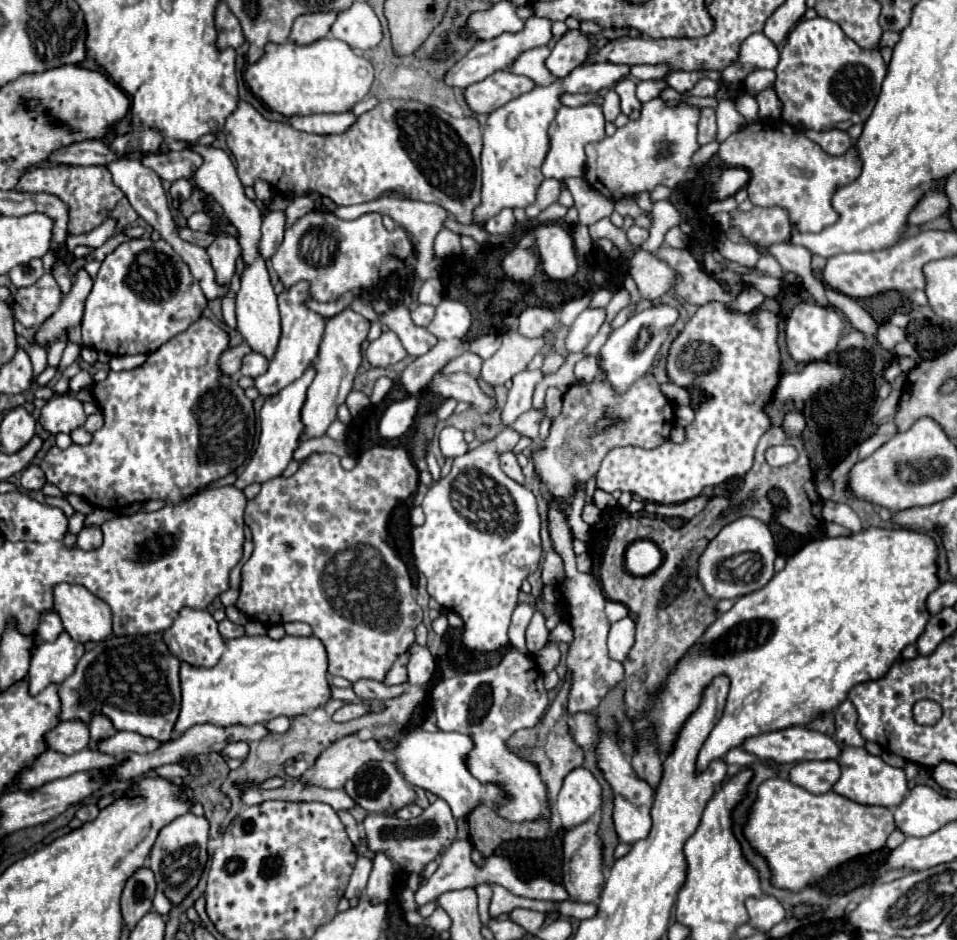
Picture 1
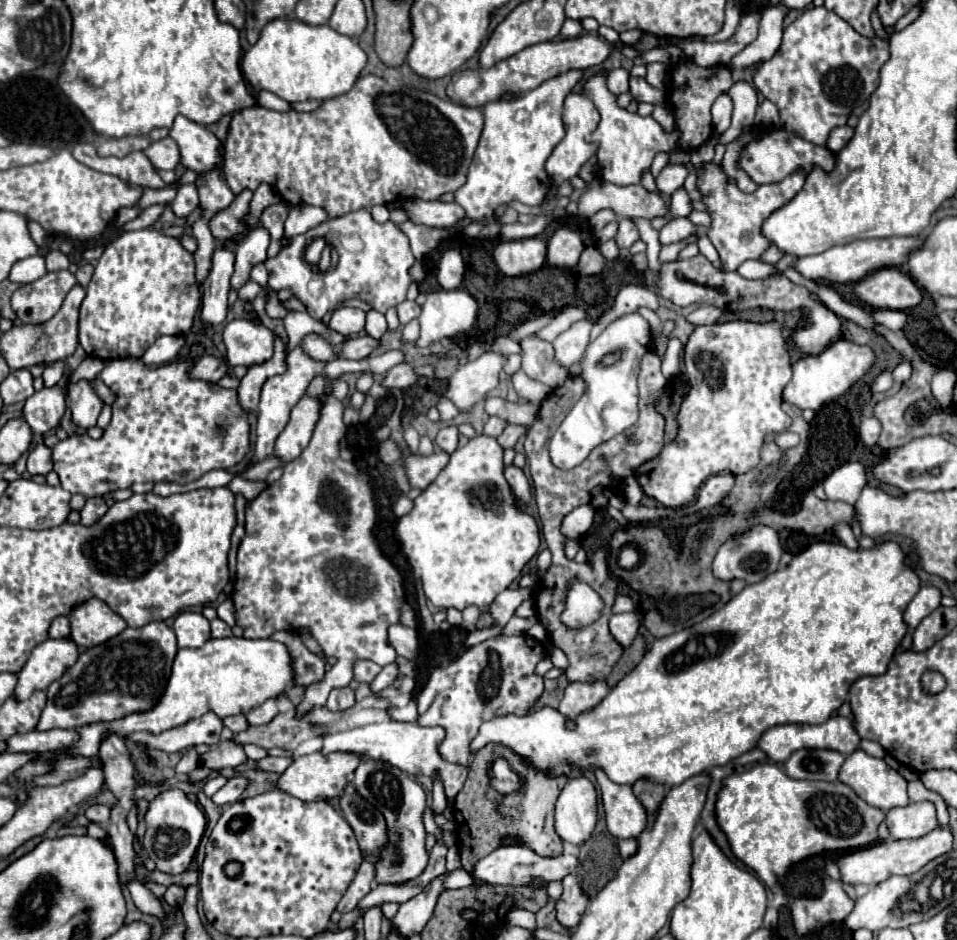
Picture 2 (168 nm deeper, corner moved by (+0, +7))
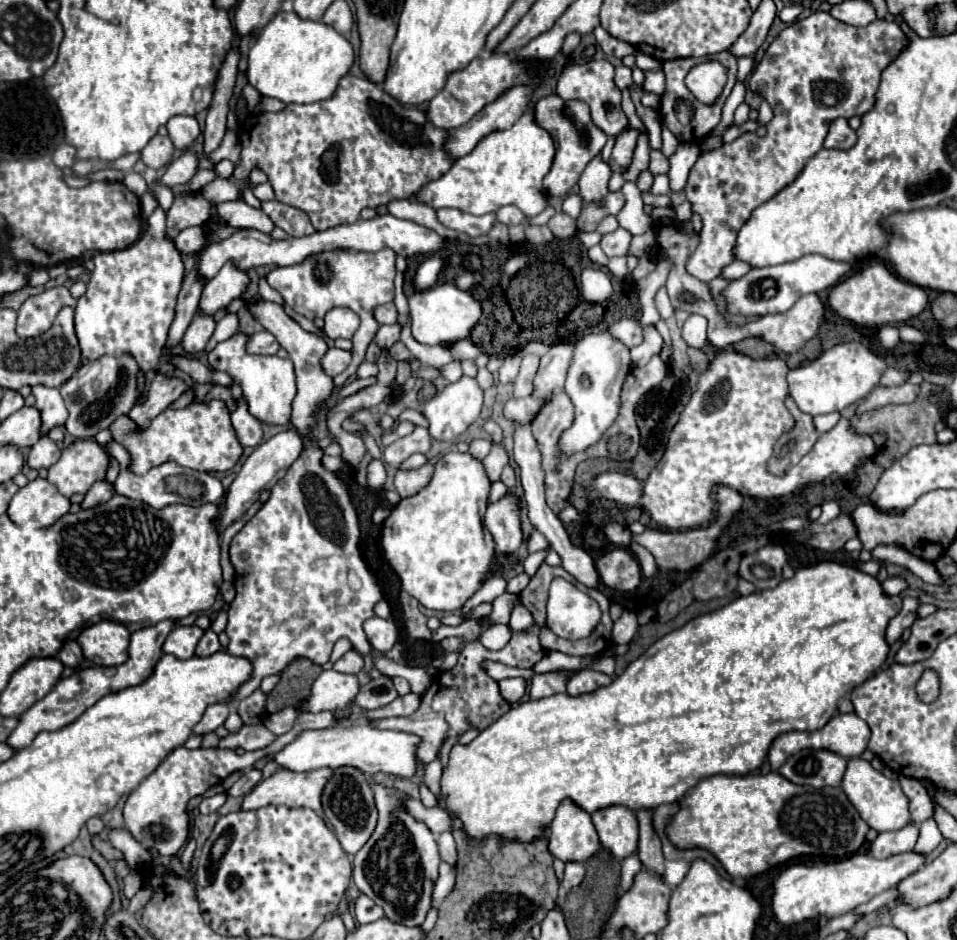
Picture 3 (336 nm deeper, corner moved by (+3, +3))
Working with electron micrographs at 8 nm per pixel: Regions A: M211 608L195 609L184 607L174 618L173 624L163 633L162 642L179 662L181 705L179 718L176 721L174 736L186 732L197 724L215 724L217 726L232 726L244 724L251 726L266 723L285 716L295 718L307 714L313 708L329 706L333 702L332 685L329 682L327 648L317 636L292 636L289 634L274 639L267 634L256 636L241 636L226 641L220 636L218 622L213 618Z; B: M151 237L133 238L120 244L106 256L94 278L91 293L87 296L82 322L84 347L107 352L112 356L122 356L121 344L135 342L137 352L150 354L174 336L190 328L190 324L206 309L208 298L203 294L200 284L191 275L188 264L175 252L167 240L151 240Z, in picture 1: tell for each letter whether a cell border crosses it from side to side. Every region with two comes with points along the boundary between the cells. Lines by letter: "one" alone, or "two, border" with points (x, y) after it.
A: two, border (226, 641), (219, 658), (212, 666), (196, 667), (189, 663), (181, 663)
B: one

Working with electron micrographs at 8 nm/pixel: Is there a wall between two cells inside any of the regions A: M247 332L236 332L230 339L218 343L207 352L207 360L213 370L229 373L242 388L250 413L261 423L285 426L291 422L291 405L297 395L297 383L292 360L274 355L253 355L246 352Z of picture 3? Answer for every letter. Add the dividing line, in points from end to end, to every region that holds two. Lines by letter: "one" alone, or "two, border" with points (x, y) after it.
A: one

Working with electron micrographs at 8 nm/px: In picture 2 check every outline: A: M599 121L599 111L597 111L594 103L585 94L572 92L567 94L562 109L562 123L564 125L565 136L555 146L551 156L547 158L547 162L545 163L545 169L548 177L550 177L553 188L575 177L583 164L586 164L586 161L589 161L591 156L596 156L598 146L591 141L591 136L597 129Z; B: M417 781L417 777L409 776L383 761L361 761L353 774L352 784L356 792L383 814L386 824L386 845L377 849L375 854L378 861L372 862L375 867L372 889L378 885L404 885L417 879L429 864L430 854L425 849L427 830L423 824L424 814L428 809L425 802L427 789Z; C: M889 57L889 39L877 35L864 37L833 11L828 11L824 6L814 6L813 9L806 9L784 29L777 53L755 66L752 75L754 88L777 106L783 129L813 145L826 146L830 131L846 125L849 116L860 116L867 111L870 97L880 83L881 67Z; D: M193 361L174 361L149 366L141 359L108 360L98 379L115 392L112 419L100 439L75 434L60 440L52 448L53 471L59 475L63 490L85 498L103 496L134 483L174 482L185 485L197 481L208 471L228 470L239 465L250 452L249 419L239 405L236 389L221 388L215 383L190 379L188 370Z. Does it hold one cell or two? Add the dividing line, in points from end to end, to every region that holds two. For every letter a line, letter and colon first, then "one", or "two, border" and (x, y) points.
A: one
B: one
C: one
D: one

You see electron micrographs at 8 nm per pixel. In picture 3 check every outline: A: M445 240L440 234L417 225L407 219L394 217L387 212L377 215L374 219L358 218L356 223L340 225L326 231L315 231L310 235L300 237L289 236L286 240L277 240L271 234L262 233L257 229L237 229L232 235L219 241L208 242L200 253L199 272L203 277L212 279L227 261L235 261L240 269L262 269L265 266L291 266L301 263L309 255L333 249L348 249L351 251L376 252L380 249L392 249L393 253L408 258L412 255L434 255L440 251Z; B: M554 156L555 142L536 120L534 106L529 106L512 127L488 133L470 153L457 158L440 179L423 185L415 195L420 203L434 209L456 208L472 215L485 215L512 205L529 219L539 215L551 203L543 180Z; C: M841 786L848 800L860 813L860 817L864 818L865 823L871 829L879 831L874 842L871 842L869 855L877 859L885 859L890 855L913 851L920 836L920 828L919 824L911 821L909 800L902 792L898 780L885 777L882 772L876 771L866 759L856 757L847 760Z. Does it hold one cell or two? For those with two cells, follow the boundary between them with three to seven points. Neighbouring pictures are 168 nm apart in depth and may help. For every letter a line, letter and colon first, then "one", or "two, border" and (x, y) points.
A: one
B: one
C: two, border (910, 819), (904, 826), (898, 829), (882, 830), (879, 832)

